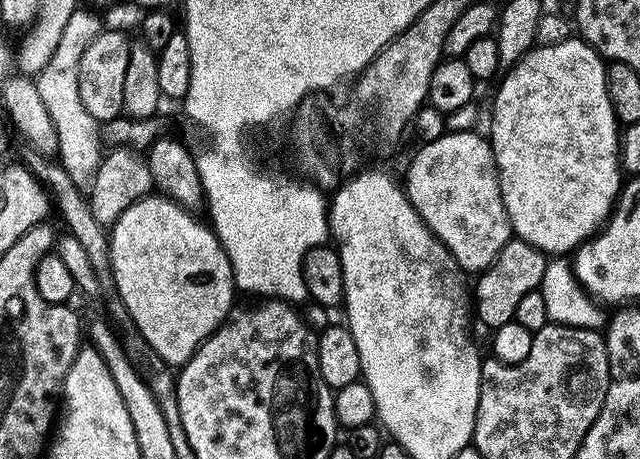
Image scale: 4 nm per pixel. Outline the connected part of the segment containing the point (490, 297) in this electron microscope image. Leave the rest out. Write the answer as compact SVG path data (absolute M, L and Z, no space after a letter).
M514 239L503 247L499 259L491 268L476 278L477 293L475 289L475 317L489 328L496 331L499 327L507 327L507 323L516 321L519 303L527 299L527 295L538 292L547 275L550 258L539 252L531 243Z

